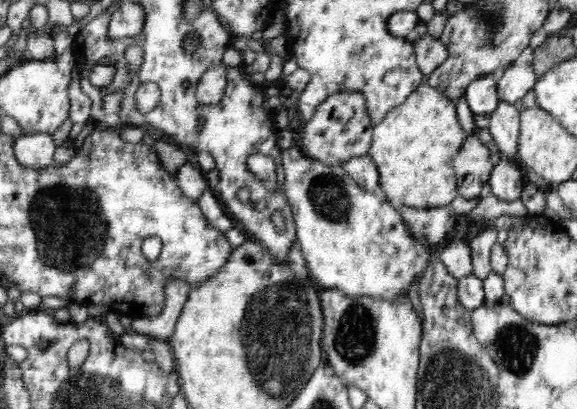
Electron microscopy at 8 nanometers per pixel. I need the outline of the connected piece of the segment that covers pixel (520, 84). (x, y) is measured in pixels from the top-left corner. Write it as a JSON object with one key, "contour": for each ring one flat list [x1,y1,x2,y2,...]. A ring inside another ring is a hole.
{"contour":[[512,63,497,75,498,97,511,104,516,100,521,100,538,80,532,64]]}

